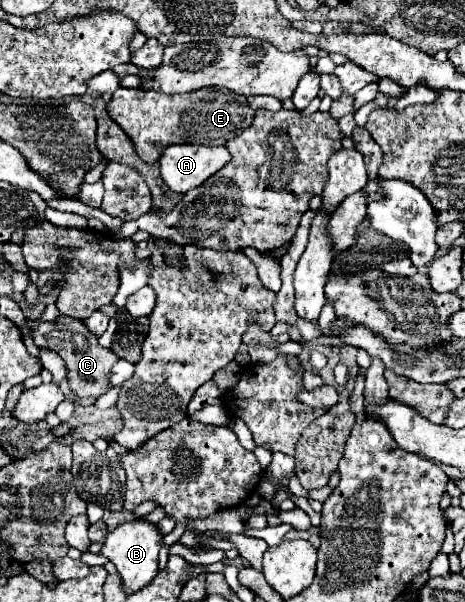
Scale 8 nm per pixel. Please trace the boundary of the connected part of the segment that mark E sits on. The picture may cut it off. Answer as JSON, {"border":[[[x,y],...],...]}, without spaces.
{"border":[[[119,88],[113,98],[107,104],[107,114],[111,116],[113,122],[119,124],[119,128],[131,138],[135,152],[143,162],[157,162],[163,150],[171,144],[177,142],[195,142],[195,144],[211,144],[211,146],[221,146],[227,140],[235,138],[239,132],[249,128],[253,124],[255,112],[249,108],[247,98],[231,92],[223,92],[219,88],[201,88],[189,94],[163,94],[163,92],[143,92],[139,88]]]}

